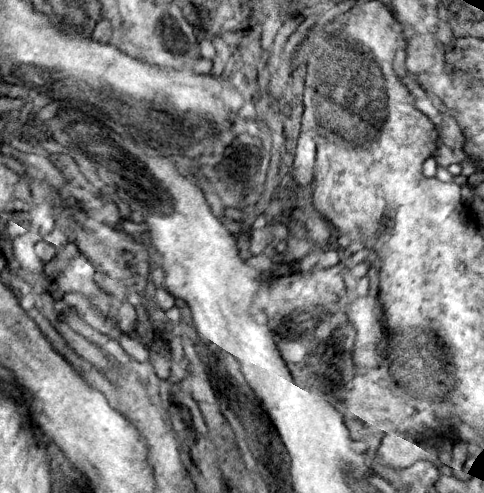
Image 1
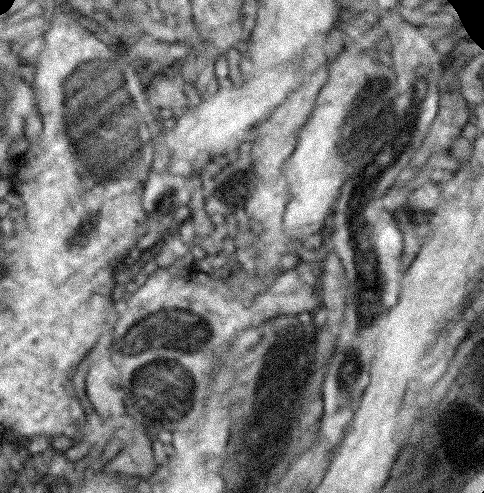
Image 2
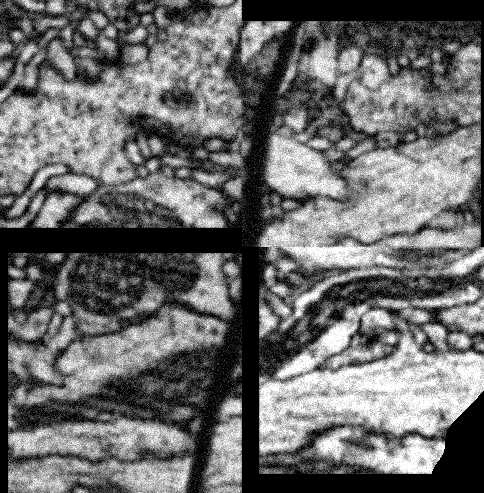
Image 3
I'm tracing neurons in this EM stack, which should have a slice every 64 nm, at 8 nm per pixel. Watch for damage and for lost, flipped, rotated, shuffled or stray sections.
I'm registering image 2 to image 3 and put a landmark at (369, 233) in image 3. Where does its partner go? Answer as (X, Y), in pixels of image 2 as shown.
(304, 112)

